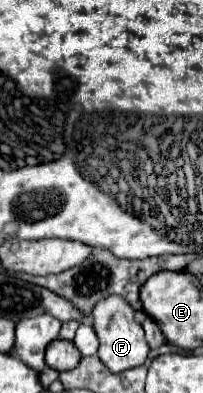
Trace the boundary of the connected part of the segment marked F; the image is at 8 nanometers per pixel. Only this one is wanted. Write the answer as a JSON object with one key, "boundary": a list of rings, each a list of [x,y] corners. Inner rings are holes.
{"boundary":[[[115,296],[103,298],[103,302],[95,306],[95,312],[91,316],[93,316],[93,328],[101,342],[99,358],[111,372],[125,372],[129,368],[137,368],[147,362],[149,346],[145,342],[143,326],[137,324],[135,312],[131,310],[131,306],[127,306],[127,302],[123,302],[123,298],[115,298]]]}

